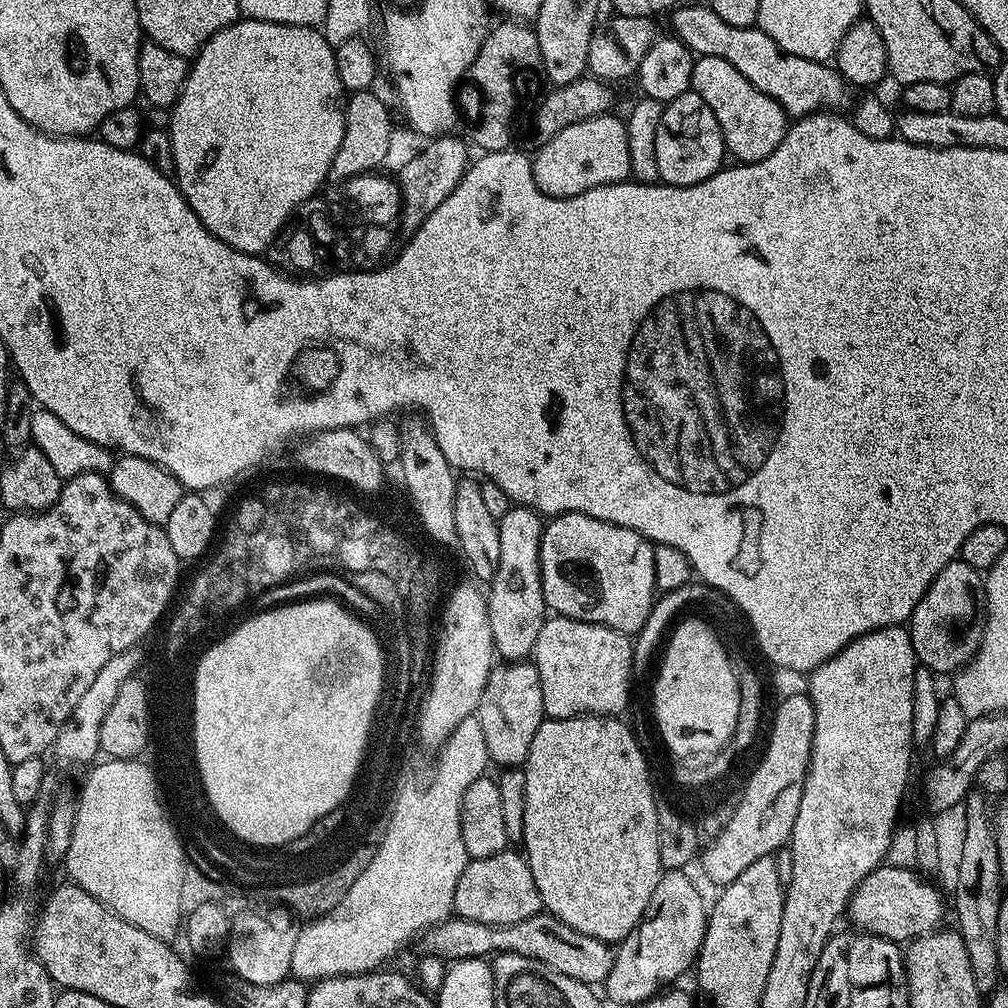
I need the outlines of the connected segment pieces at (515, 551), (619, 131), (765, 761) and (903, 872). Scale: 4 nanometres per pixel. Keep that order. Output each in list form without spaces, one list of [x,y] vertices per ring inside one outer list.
[[[513,506],[498,521],[498,570],[487,589],[492,646],[505,661],[524,662],[536,651],[538,634],[546,619],[546,605],[540,577],[540,539],[545,521],[532,508]]]
[[[616,114],[590,118],[586,122],[574,122],[574,126],[566,126],[566,130],[554,134],[554,138],[543,141],[539,147],[536,156],[534,152],[531,157],[532,173],[536,176],[536,185],[548,196],[570,198],[603,184],[623,184],[632,174],[624,120],[616,117]]]
[[[803,691],[781,699],[772,716],[772,737],[760,765],[752,772],[744,793],[733,810],[733,817],[725,828],[703,849],[698,864],[717,886],[734,882],[746,866],[780,851],[791,841],[794,818],[798,818],[798,802],[808,773],[814,738],[814,706]]]
[[[885,862],[879,868],[874,869],[854,890],[854,894],[848,899],[846,909],[847,919],[852,919],[857,929],[869,932],[872,936],[881,936],[887,940],[897,942],[911,942],[919,936],[925,936],[937,931],[944,920],[944,904],[946,908],[946,896],[943,896],[928,880],[923,880],[919,871],[908,868],[899,868],[896,864]]]

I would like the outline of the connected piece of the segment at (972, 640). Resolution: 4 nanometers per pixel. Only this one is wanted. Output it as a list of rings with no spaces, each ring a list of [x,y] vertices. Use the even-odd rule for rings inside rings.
[[[951,560],[938,578],[930,582],[926,594],[912,612],[910,631],[919,663],[935,674],[959,672],[975,656],[980,647],[980,635],[984,633],[981,573],[974,566],[966,566],[964,560]]]

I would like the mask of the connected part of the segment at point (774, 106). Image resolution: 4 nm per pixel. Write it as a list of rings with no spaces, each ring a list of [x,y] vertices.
[[[696,56],[692,61],[692,87],[714,110],[714,118],[718,118],[718,126],[724,135],[724,146],[729,157],[737,156],[737,161],[753,164],[778,150],[782,138],[788,133],[790,117],[783,106],[774,102],[762,90],[750,86],[726,58],[710,58]]]

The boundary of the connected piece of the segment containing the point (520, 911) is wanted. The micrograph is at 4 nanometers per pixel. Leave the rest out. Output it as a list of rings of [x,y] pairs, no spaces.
[[[505,850],[481,860],[469,859],[468,865],[462,870],[462,878],[458,878],[458,886],[454,890],[452,906],[459,919],[487,924],[513,924],[522,922],[522,918],[541,915],[542,905],[538,886],[534,886],[534,874],[530,874],[530,866],[523,855],[519,851],[512,851]]]

